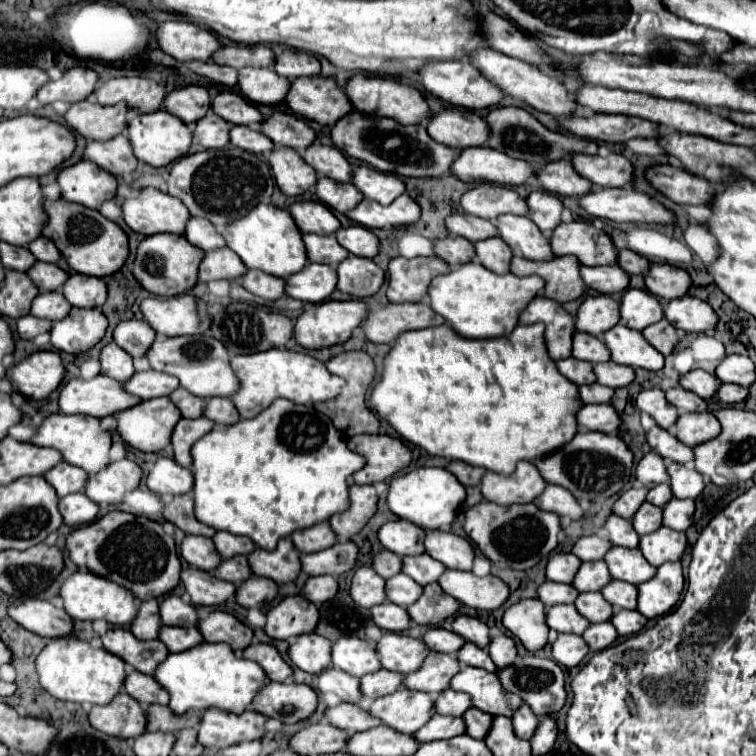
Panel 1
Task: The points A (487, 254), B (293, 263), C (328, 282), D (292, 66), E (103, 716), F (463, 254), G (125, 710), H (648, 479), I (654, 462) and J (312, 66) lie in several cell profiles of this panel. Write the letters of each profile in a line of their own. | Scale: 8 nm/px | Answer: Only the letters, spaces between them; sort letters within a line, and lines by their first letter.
A
B
C
D J
E G
F
H I

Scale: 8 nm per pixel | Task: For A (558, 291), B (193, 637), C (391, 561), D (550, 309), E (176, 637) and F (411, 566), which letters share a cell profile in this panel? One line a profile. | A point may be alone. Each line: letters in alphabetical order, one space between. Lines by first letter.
A
B E
C
D
F

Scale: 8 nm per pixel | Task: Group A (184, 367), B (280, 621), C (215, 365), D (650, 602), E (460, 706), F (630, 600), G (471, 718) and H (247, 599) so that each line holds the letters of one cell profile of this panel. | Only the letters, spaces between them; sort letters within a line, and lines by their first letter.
A C
B
D
E
F
G
H

